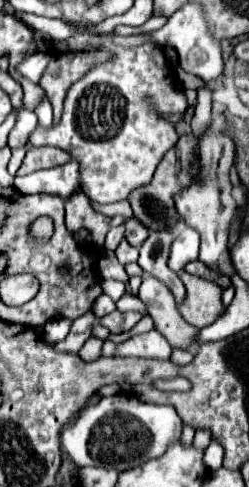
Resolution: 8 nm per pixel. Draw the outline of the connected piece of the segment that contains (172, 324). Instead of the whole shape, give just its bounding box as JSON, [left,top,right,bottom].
[138,277,196,349]

